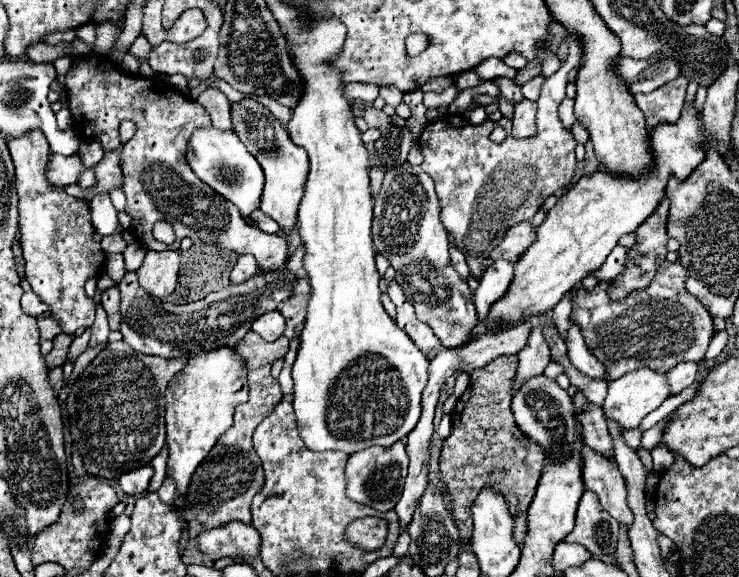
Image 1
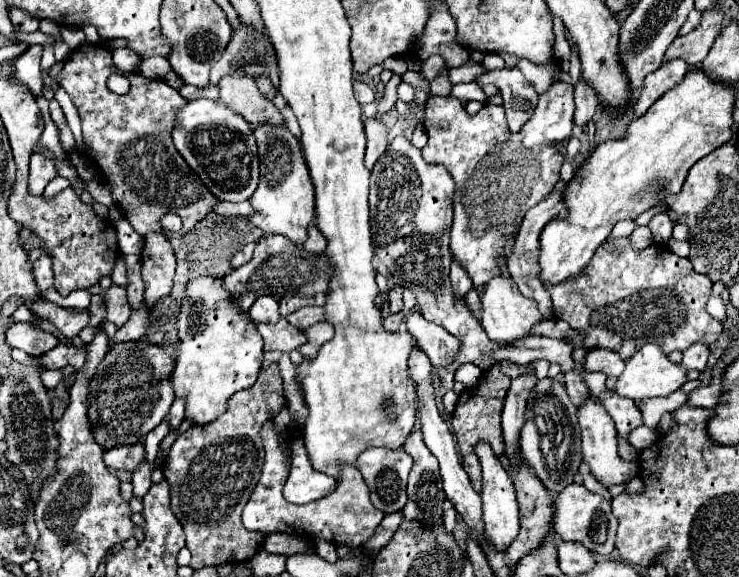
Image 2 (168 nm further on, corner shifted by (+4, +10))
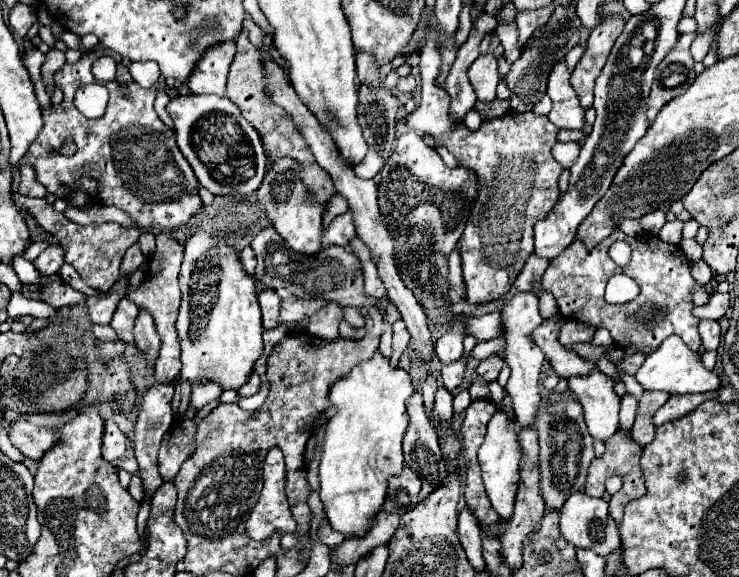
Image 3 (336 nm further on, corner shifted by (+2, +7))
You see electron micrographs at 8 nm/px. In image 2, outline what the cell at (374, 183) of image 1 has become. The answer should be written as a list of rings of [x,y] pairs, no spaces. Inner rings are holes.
[[[366,117],[364,119],[364,129],[366,129],[366,167],[372,169],[374,163],[380,159],[380,155],[388,147],[388,131],[386,125],[380,119]]]

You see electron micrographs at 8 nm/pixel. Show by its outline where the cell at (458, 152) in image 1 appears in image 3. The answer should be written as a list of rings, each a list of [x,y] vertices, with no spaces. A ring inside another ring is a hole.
[[[430,28],[418,64],[422,98],[408,116],[408,126],[416,132],[432,134],[436,146],[454,154],[458,166],[472,170],[480,182],[470,218],[458,240],[468,302],[480,304],[500,298],[510,290],[514,278],[534,250],[534,220],[558,200],[558,176],[562,166],[550,154],[550,148],[558,138],[558,128],[550,124],[548,116],[534,112],[508,112],[500,118],[484,120],[478,130],[466,128],[464,122],[452,122],[446,90],[434,84],[440,64],[438,34]]]

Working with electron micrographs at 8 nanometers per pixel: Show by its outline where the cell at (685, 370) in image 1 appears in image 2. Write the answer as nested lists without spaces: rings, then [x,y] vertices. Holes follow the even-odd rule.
[[[696,343],[696,345],[690,345],[686,351],[684,351],[684,359],[682,359],[682,365],[686,369],[696,369],[696,371],[704,371],[706,369],[706,361],[708,361],[708,345],[704,343]]]

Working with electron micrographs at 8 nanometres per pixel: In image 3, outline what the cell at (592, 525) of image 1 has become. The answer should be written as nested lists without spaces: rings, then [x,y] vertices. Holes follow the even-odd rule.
[[[574,492],[560,510],[560,534],[576,548],[594,550],[598,556],[608,556],[620,548],[620,536],[614,518],[608,514],[608,504],[602,498],[592,498],[584,492]]]

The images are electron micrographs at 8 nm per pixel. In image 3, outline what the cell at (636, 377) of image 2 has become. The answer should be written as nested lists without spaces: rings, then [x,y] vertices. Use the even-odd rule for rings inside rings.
[[[668,336],[650,356],[646,356],[644,364],[636,372],[636,380],[644,390],[650,392],[668,392],[668,394],[698,394],[698,392],[714,392],[720,386],[720,378],[714,372],[708,372],[702,366],[698,352],[692,352],[678,340],[678,336]]]

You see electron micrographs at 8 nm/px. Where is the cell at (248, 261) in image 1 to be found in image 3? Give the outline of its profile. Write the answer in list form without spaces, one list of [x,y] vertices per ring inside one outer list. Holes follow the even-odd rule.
[[[246,246],[246,248],[240,252],[240,262],[242,262],[246,274],[252,276],[252,274],[254,274],[254,266],[256,266],[256,256],[254,256],[254,252],[252,252],[250,246]]]

